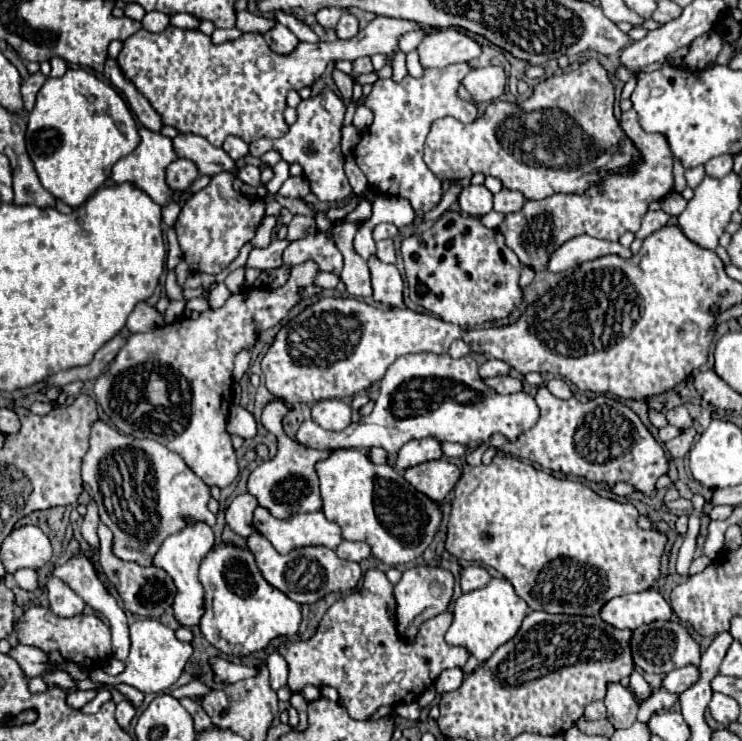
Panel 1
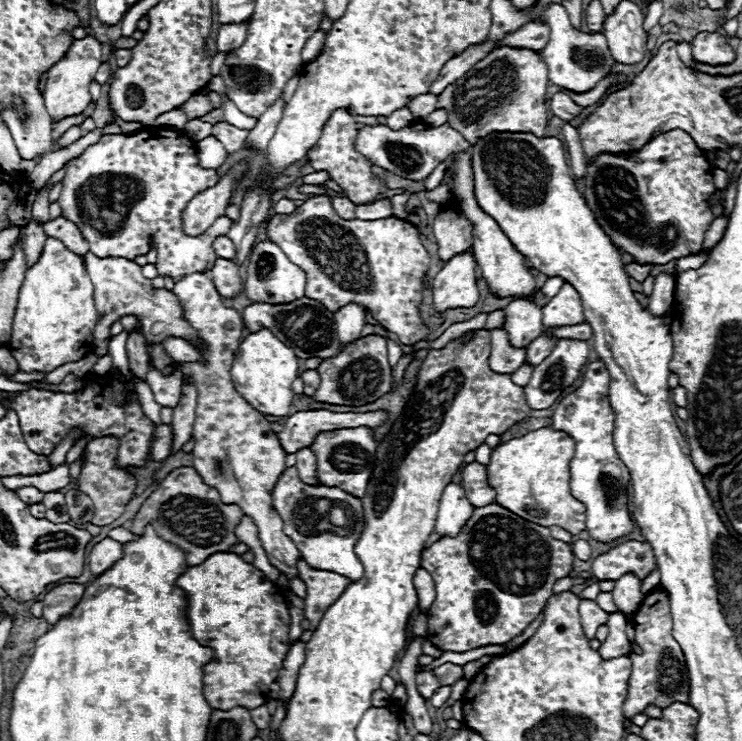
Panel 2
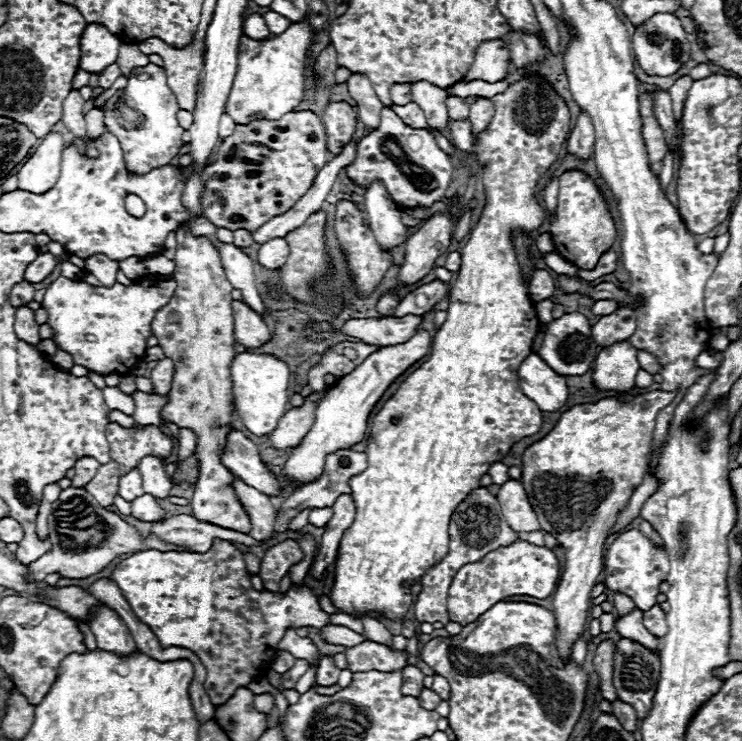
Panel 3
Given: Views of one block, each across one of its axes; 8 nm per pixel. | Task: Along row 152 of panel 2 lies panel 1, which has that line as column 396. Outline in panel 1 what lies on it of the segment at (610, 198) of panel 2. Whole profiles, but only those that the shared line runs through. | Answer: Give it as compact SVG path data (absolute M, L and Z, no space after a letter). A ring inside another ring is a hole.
M384 572L378 574L368 574L370 580L376 580L378 584L374 586L362 586L360 590L340 598L336 604L332 604L319 623L315 635L307 641L294 640L294 642L284 642L278 646L278 654L288 662L288 688L294 692L300 692L304 686L316 686L322 688L320 684L332 686L340 694L340 704L348 710L350 718L354 720L368 720L380 706L388 704L408 704L416 702L426 688L434 684L434 680L440 676L442 670L446 668L462 668L468 660L468 650L460 646L452 646L444 642L444 630L448 630L452 622L450 612L442 612L436 618L426 620L414 640L402 640L396 632L396 620L394 620L394 610L396 602L392 596L392 584L390 584L390 594L386 594L386 576Z

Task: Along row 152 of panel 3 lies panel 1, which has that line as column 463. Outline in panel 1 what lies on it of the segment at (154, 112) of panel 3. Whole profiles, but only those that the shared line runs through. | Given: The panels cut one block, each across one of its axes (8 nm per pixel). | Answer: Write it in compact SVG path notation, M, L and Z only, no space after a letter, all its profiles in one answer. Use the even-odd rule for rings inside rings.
M596 58L586 60L576 70L554 74L538 82L532 90L528 112L516 104L492 102L486 114L472 124L462 124L450 116L434 120L424 148L424 162L442 180L462 180L482 172L500 178L504 188L522 192L526 200L542 200L558 192L584 194L588 188L600 186L610 172L634 174L638 160L638 148L626 138L614 116L614 84L608 70Z

